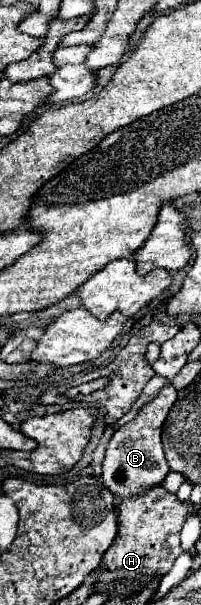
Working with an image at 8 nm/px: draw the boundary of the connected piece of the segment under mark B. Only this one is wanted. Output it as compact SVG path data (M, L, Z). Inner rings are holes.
M165 384L159 390L159 394L151 398L131 422L117 428L115 434L111 436L105 450L101 478L103 478L103 484L115 494L115 502L121 502L121 498L127 498L129 494L139 494L141 488L157 486L167 476L169 466L163 464L161 426L175 400L177 400L177 390L171 384Z

